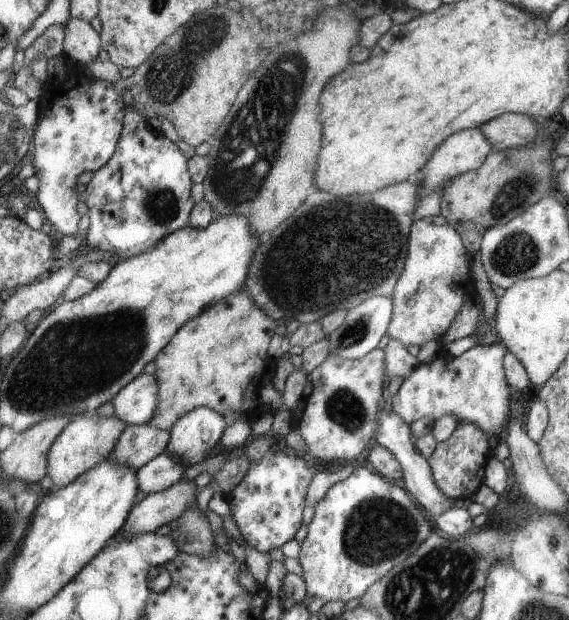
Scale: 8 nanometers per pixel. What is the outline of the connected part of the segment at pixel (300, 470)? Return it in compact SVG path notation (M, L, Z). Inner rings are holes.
M266 451L261 460L255 465L250 464L244 478L237 482L237 485L231 490L227 496L229 511L241 538L252 546L258 552L268 553L272 548L280 548L286 540L293 538L294 533L298 530L298 524L301 524L302 502L304 502L304 494L314 470L306 468L306 464L302 460L296 458L288 458L282 456L282 452Z

